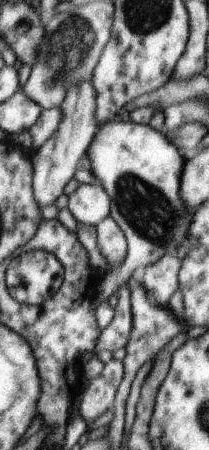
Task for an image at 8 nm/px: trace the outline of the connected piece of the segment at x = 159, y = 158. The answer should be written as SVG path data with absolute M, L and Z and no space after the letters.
M118 116L108 120L104 126L98 127L98 132L87 152L87 162L87 168L96 182L106 189L111 200L111 216L122 228L129 244L125 261L116 270L106 273L99 286L98 298L94 301L94 308L98 309L106 305L110 296L117 295L120 286L131 278L131 271L138 270L140 263L155 262L165 252L171 251L172 246L180 241L186 241L193 212L180 200L180 172L185 168L184 157L173 144L170 144L169 137L149 125L136 124L131 119L124 122Z

